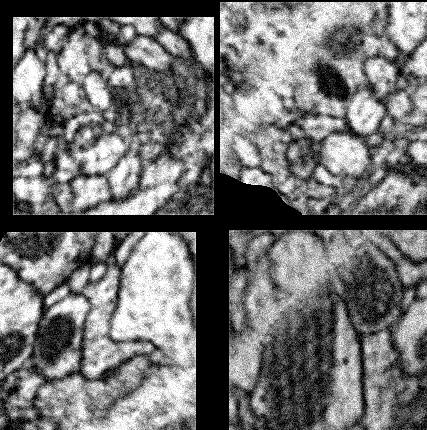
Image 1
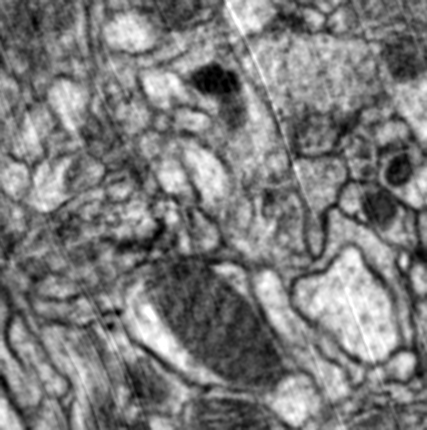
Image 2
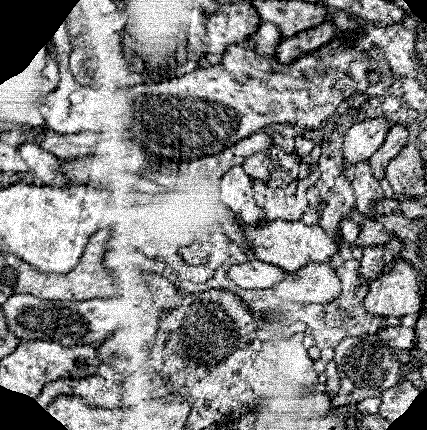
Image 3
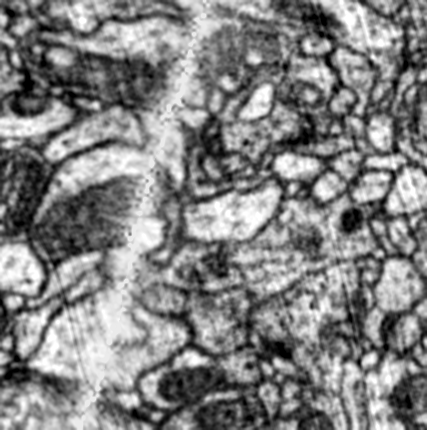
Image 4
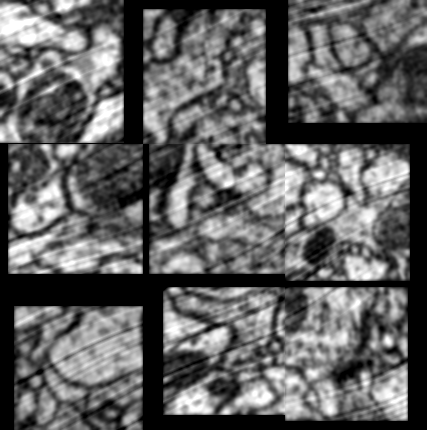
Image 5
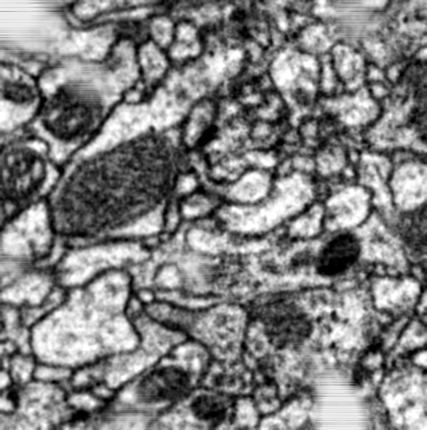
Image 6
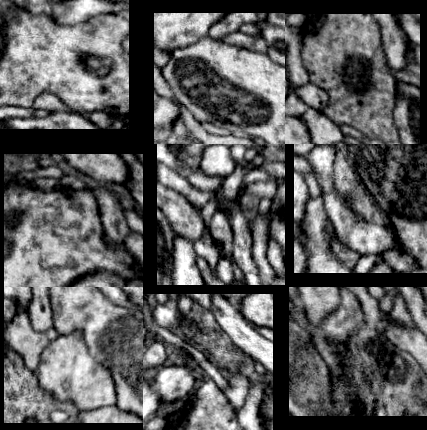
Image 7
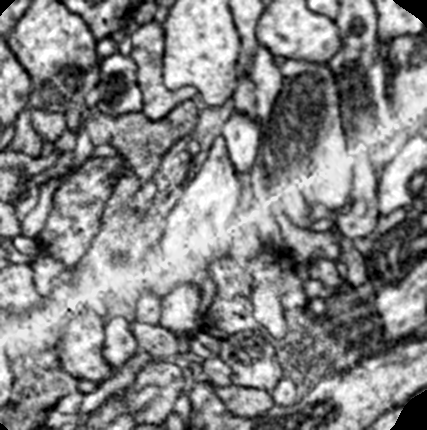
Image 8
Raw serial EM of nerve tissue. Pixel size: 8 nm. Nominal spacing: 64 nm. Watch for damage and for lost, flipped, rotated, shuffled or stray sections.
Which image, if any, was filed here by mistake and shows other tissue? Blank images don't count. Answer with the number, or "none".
7

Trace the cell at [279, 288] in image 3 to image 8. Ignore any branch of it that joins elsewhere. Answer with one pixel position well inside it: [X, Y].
[121, 343]

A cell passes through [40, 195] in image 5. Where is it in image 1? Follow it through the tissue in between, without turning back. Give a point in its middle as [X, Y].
[295, 258]

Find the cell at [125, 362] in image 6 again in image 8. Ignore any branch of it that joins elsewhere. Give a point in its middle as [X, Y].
[147, 45]

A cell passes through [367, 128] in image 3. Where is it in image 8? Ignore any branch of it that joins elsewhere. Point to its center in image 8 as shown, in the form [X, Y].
[251, 357]

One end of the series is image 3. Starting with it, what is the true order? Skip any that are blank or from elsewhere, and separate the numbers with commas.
3, 5, 6, 2, 1, 4, 8

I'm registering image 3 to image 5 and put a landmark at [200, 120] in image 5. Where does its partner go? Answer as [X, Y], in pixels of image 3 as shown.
[282, 142]

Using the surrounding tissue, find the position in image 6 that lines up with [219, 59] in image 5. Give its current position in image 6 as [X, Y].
[243, 55]

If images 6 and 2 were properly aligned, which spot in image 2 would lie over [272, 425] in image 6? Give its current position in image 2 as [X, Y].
[400, 104]

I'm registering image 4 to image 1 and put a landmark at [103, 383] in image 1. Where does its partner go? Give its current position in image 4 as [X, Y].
[185, 315]

